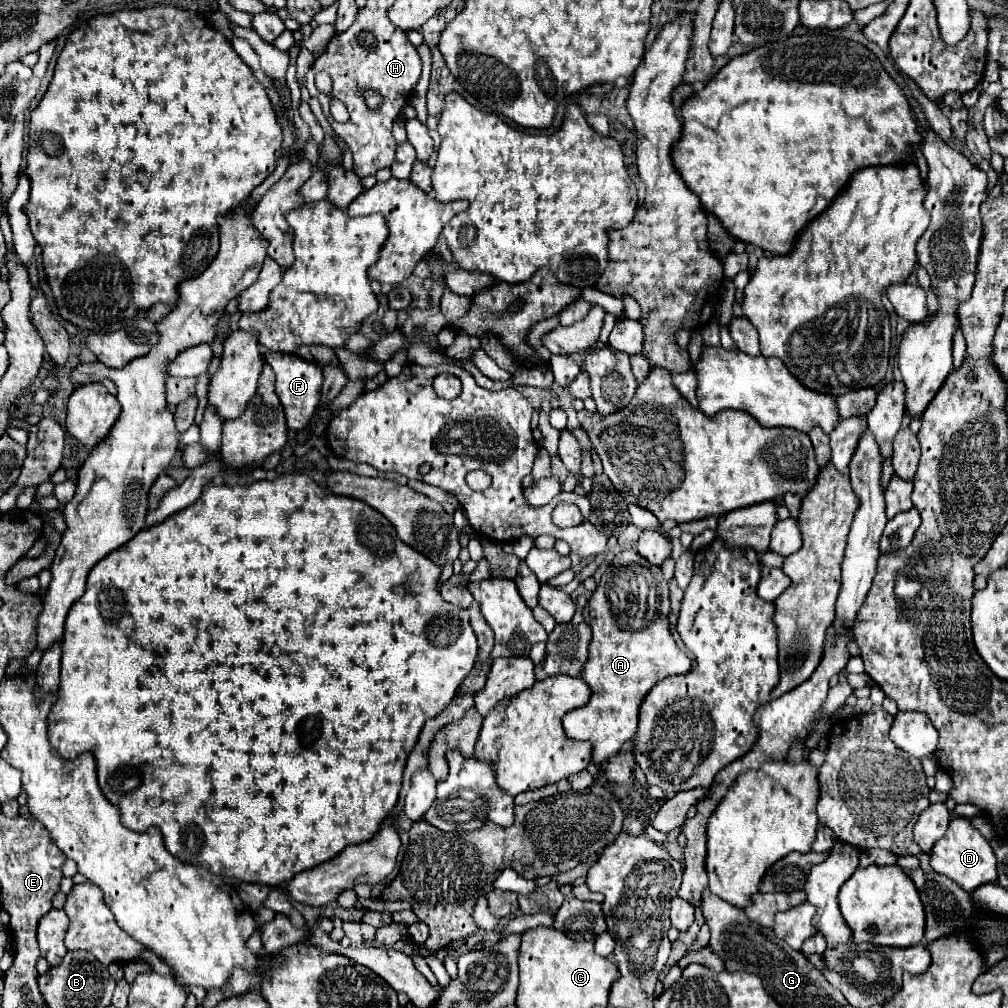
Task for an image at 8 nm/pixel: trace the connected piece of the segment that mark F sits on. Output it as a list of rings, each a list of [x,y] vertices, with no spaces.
[[[264,350],[264,358],[276,372],[276,394],[280,398],[280,404],[284,406],[288,428],[296,430],[296,432],[304,430],[308,426],[310,418],[314,416],[314,410],[320,402],[320,388],[324,382],[322,370],[316,364],[298,358],[296,354],[278,354],[272,350]]]

